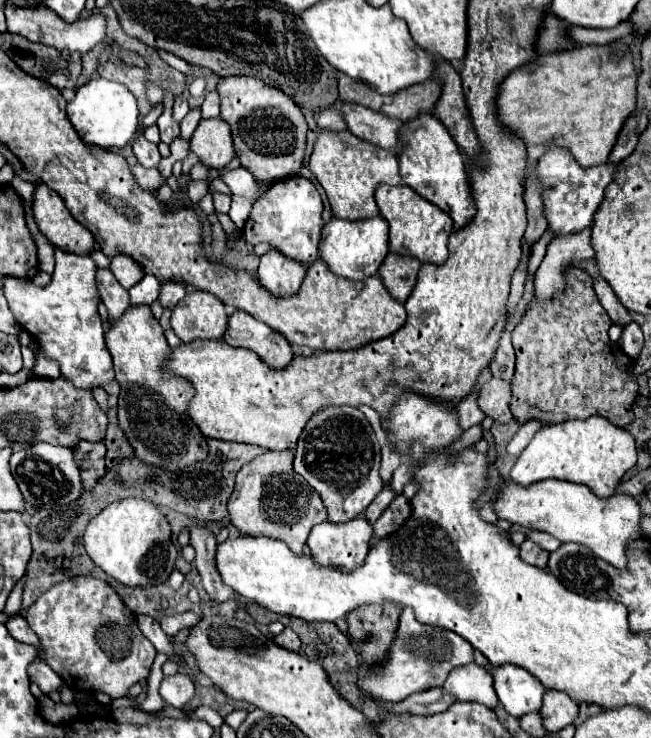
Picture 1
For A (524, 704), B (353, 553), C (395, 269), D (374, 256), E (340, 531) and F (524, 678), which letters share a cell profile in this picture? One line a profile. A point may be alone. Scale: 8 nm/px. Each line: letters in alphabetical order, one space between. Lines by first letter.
A F
B E
C
D

